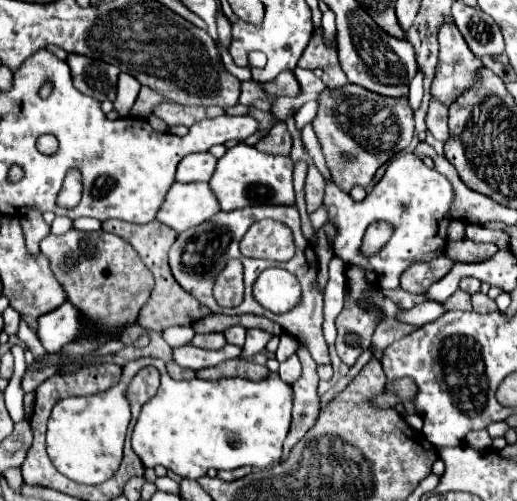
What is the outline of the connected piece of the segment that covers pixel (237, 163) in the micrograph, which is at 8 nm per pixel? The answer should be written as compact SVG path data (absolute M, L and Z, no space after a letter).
M238 143L218 159L216 171L212 175L210 189L216 195L222 211L234 211L248 205L270 205L270 203L294 203L294 187L292 187L292 169L294 163L290 157L266 155L256 151L246 143Z

